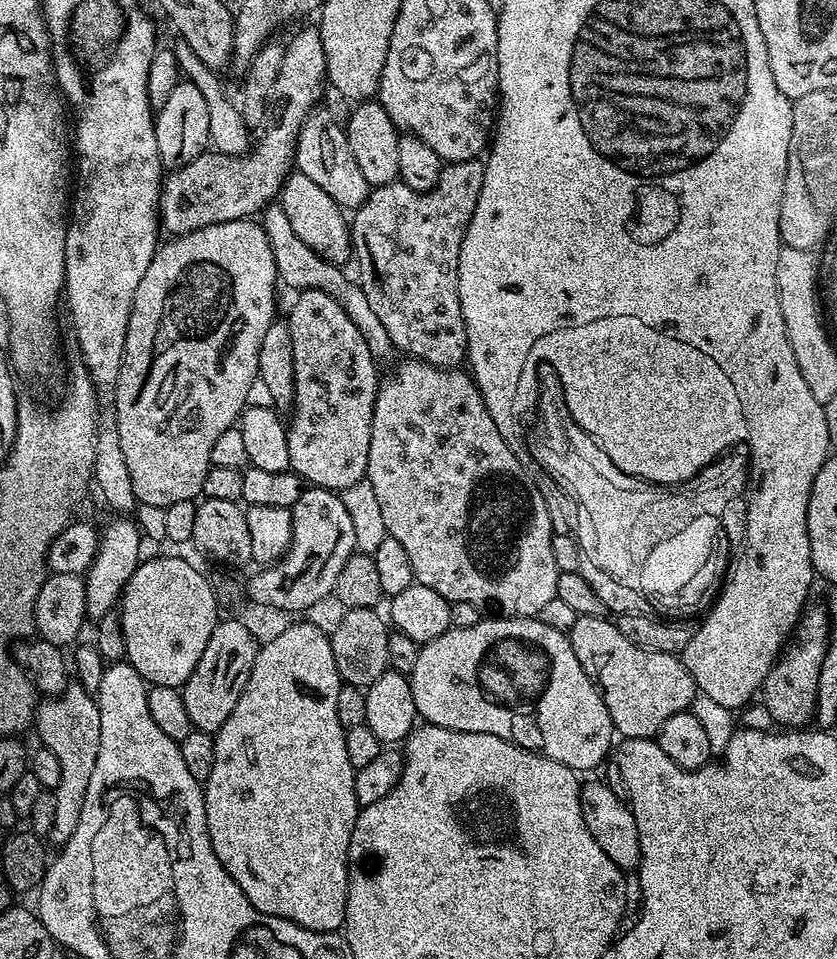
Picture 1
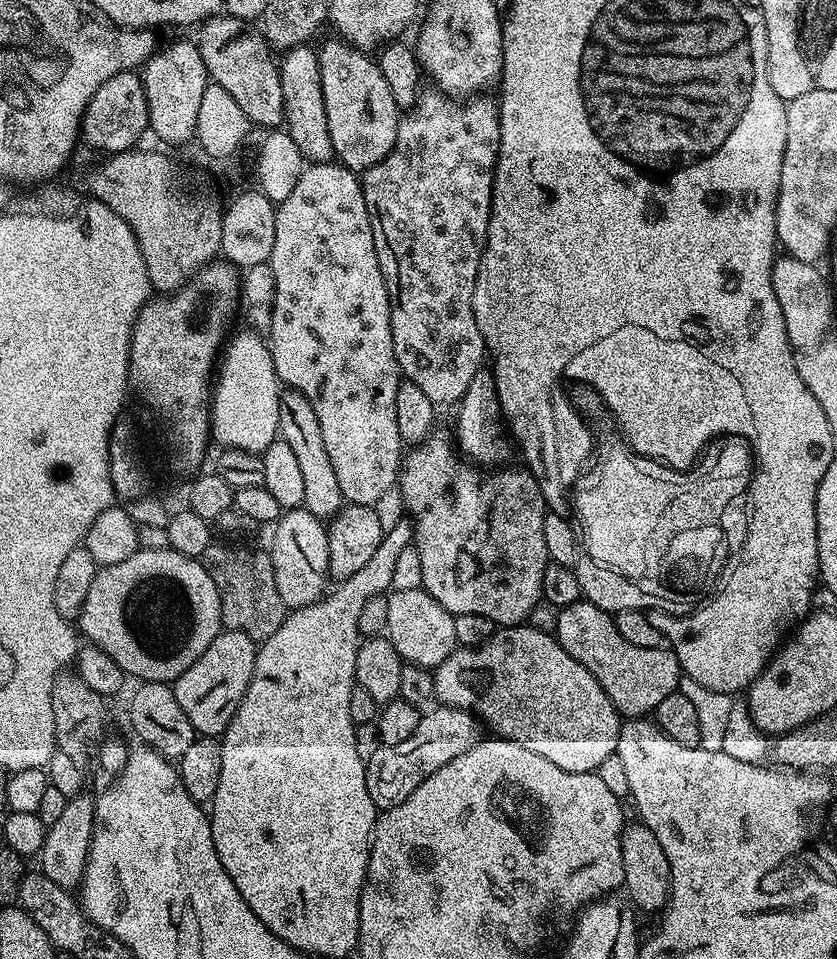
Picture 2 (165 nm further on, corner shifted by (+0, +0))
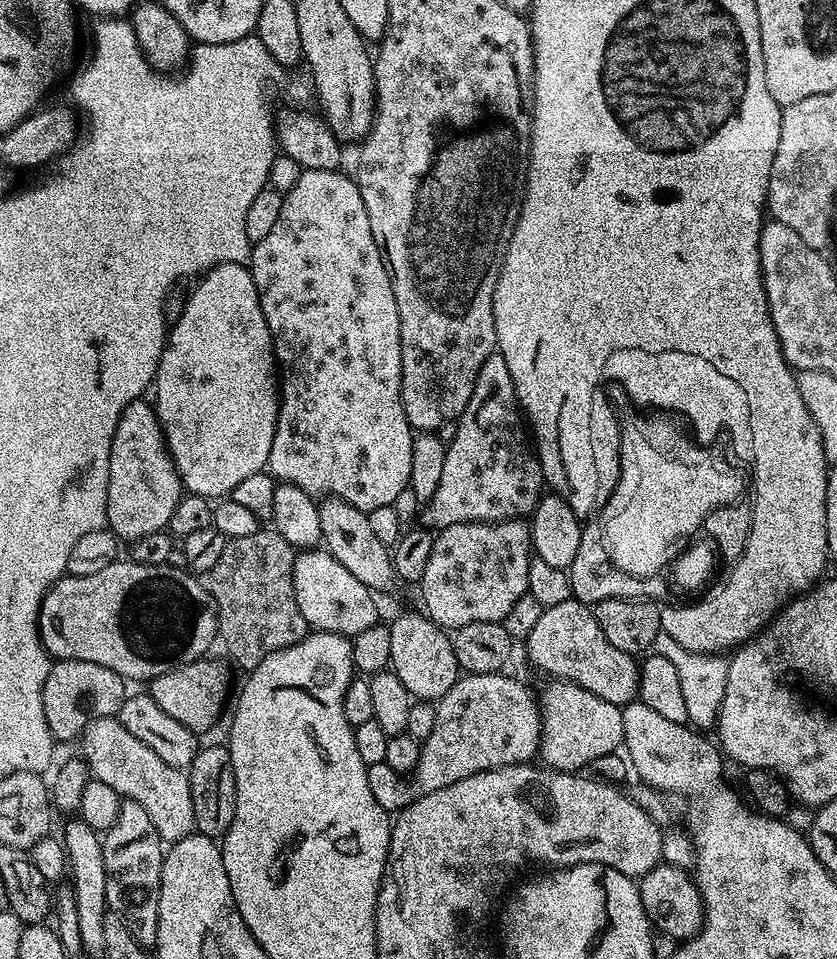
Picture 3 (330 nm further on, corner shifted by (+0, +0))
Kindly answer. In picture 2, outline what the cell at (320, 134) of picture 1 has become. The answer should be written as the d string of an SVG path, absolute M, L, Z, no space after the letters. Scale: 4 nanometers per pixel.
M307 43L285 51L279 57L280 81L285 102L286 131L305 161L313 164L327 164L333 159L332 143L326 126L326 110L322 102L322 78L320 58L315 47Z

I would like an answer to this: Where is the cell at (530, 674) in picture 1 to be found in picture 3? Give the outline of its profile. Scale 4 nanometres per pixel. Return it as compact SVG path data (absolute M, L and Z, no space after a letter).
M552 678L547 682L544 693L538 696L542 717L539 755L544 756L547 767L557 772L584 770L594 758L602 758L602 754L610 754L623 745L621 705L606 702L570 680Z

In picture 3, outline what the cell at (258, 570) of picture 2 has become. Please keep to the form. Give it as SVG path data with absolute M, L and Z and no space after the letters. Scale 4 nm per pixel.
M261 527L260 531L250 534L247 538L234 538L228 541L226 550L222 550L218 562L206 573L206 587L216 603L216 622L218 636L228 647L228 652L244 667L251 670L270 654L282 650L286 646L294 646L298 641L309 635L310 629L306 618L302 618L302 610L298 608L298 598L294 592L294 562L298 555L282 534L271 527Z

